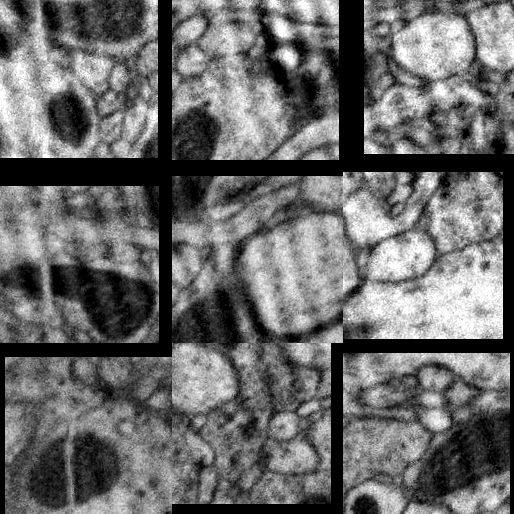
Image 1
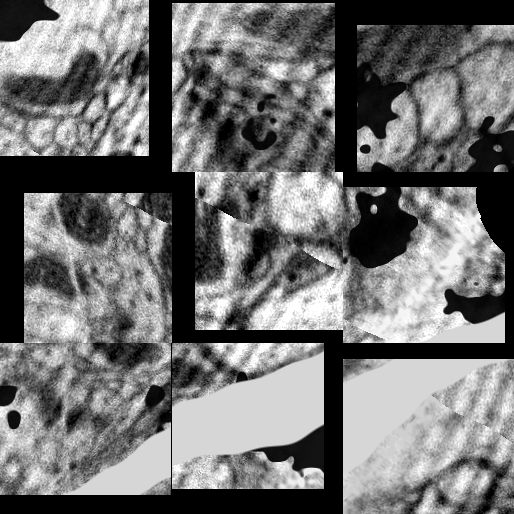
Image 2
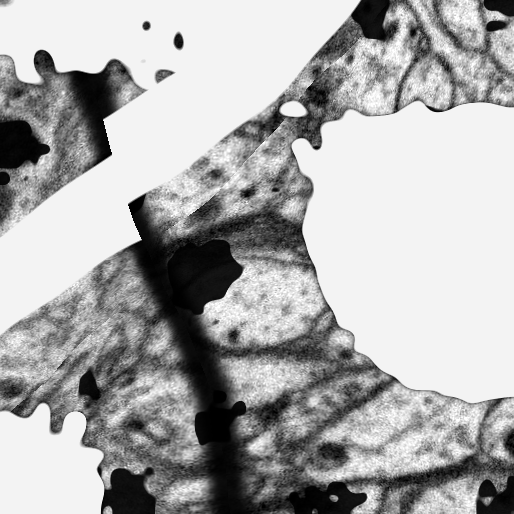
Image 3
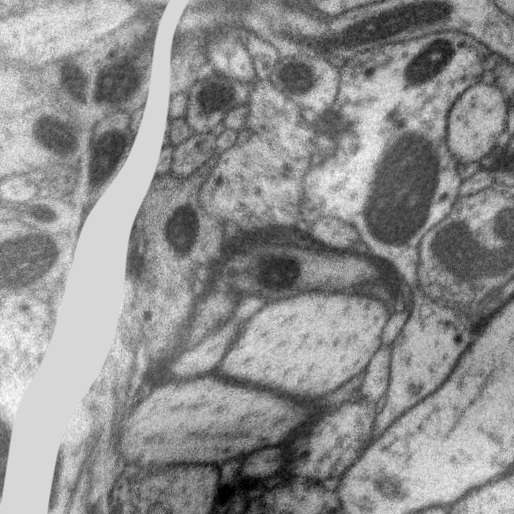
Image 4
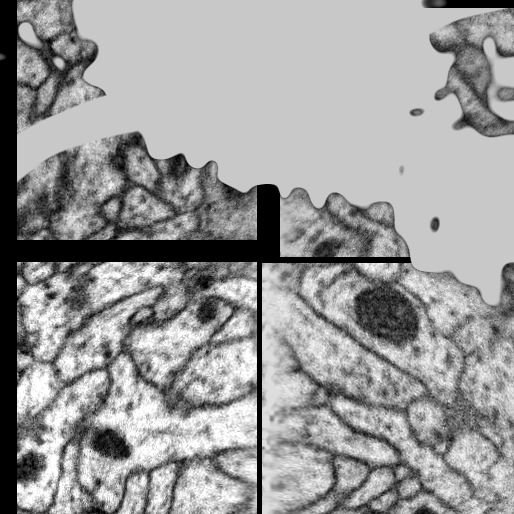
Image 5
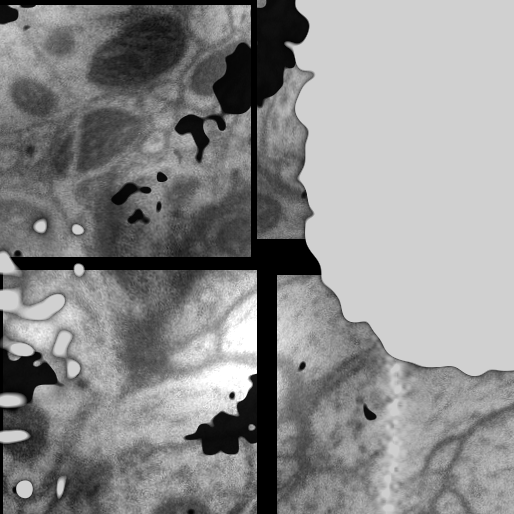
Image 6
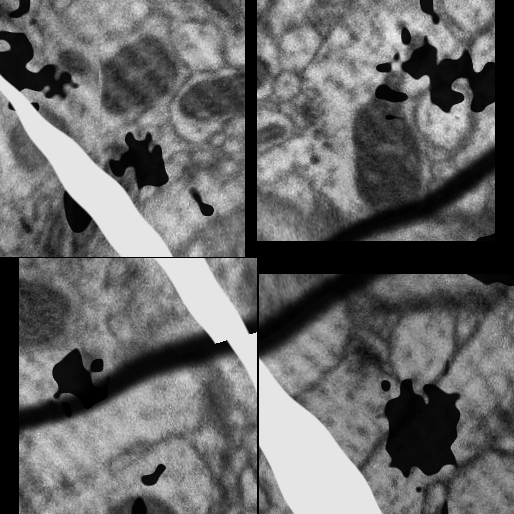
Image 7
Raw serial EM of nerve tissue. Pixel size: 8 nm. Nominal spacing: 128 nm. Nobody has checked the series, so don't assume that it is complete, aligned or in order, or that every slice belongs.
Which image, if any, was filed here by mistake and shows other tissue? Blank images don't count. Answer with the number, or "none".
5

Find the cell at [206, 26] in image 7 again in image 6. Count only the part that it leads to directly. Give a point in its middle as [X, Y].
[214, 24]

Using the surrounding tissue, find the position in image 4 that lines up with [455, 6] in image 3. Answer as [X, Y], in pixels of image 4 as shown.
[510, 34]

